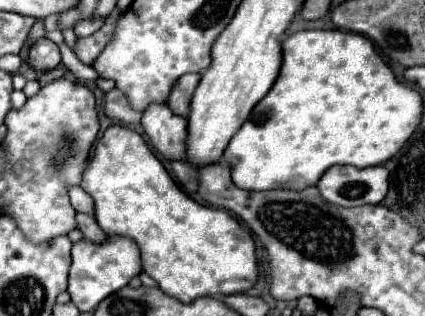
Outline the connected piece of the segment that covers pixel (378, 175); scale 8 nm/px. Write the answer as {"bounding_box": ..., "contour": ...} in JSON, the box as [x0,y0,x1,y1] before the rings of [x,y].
{"bounding_box":[318,165,388,207],"contour":[[[348,165],[330,167],[318,181],[322,197],[340,207],[380,203],[388,191],[388,173],[382,165],[356,169]]]}

